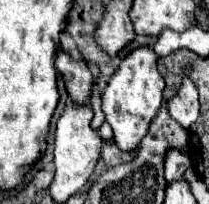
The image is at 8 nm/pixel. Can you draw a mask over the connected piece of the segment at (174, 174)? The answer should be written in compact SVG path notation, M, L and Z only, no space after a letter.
M169 152L169 156L165 158L165 180L171 182L179 182L185 176L185 170L191 166L191 160L187 158L187 154L181 152Z

